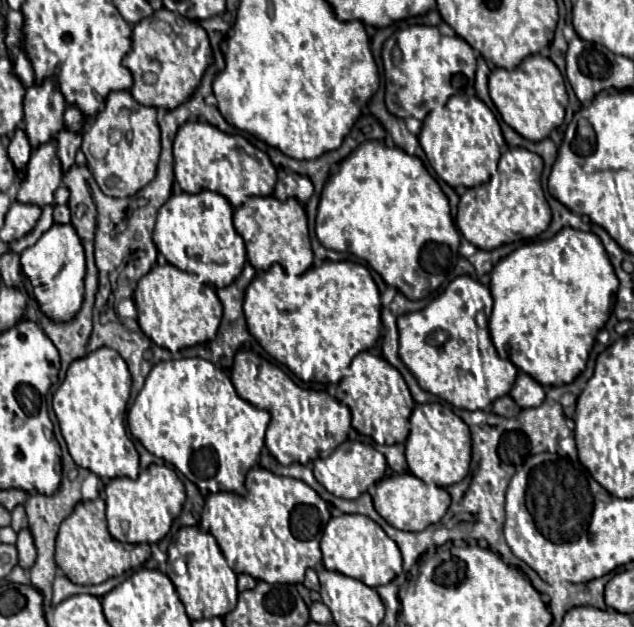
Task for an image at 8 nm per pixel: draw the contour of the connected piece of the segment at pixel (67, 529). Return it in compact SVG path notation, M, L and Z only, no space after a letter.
M82 501L76 505L70 517L62 521L56 537L56 565L76 585L98 585L110 577L118 577L130 569L142 567L150 559L150 545L128 545L116 541L106 527L104 501Z

